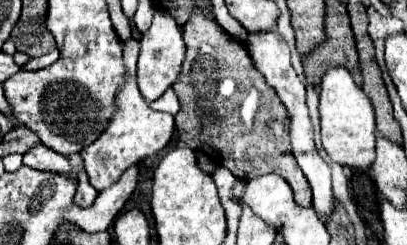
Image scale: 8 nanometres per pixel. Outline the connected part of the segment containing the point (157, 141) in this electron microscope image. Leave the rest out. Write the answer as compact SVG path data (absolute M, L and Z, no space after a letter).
M135 38L123 42L123 62L125 62L125 68L129 70L129 78L117 94L117 112L115 112L111 124L107 126L107 130L93 144L89 144L87 148L81 150L89 182L97 192L113 186L117 182L117 178L121 178L121 174L129 166L163 150L175 130L173 116L167 112L151 110L149 104L145 102L145 98L141 96L141 92L137 88L137 78L135 78L137 56L139 56L139 42Z

